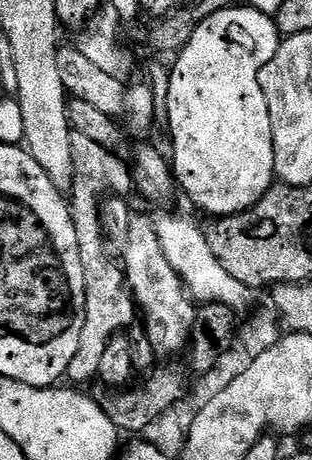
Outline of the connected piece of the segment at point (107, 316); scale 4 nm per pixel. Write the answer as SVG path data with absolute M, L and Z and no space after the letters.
M81 136L73 141L74 184L69 191L71 206L69 213L77 232L78 255L85 281L85 316L78 336L77 350L70 360L66 375L72 383L94 381L98 377L102 353L115 333L134 325L137 307L127 289L126 275L122 263L107 244L107 230L102 221L101 199L108 193L107 186L99 179L99 173L107 164L108 149L101 148L88 137Z

